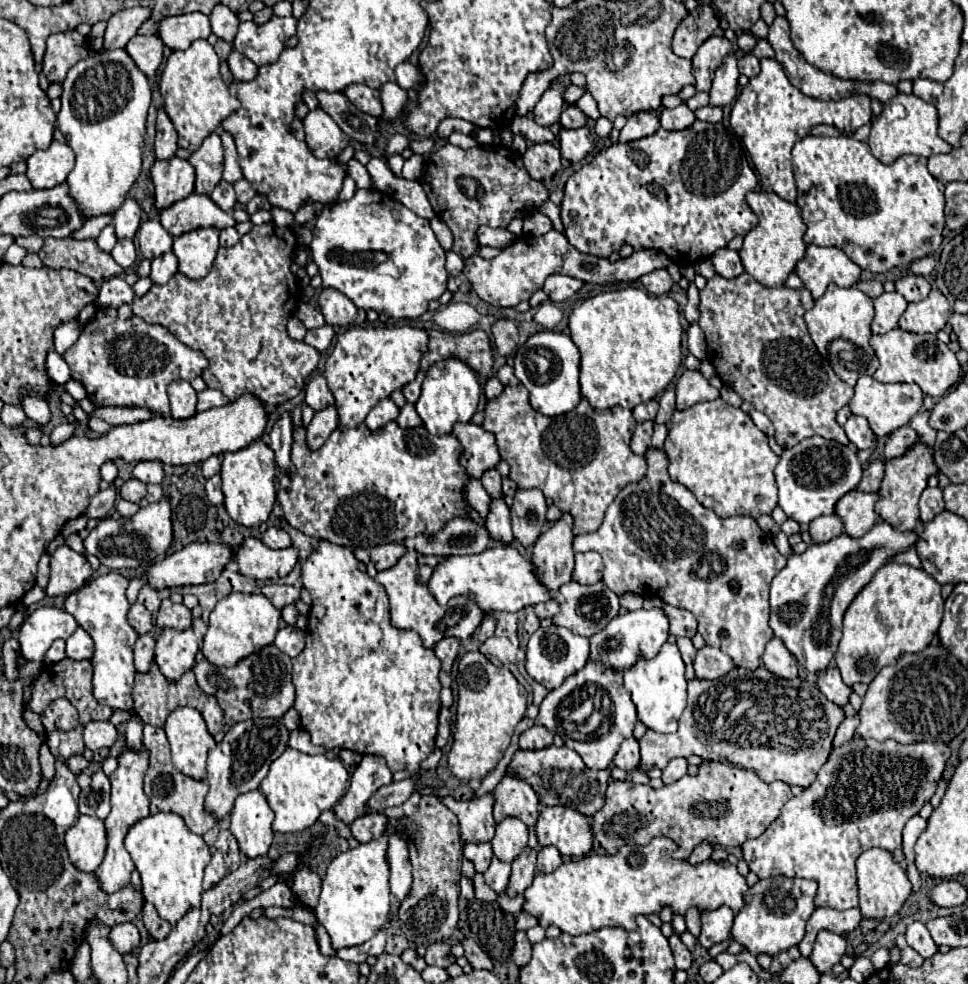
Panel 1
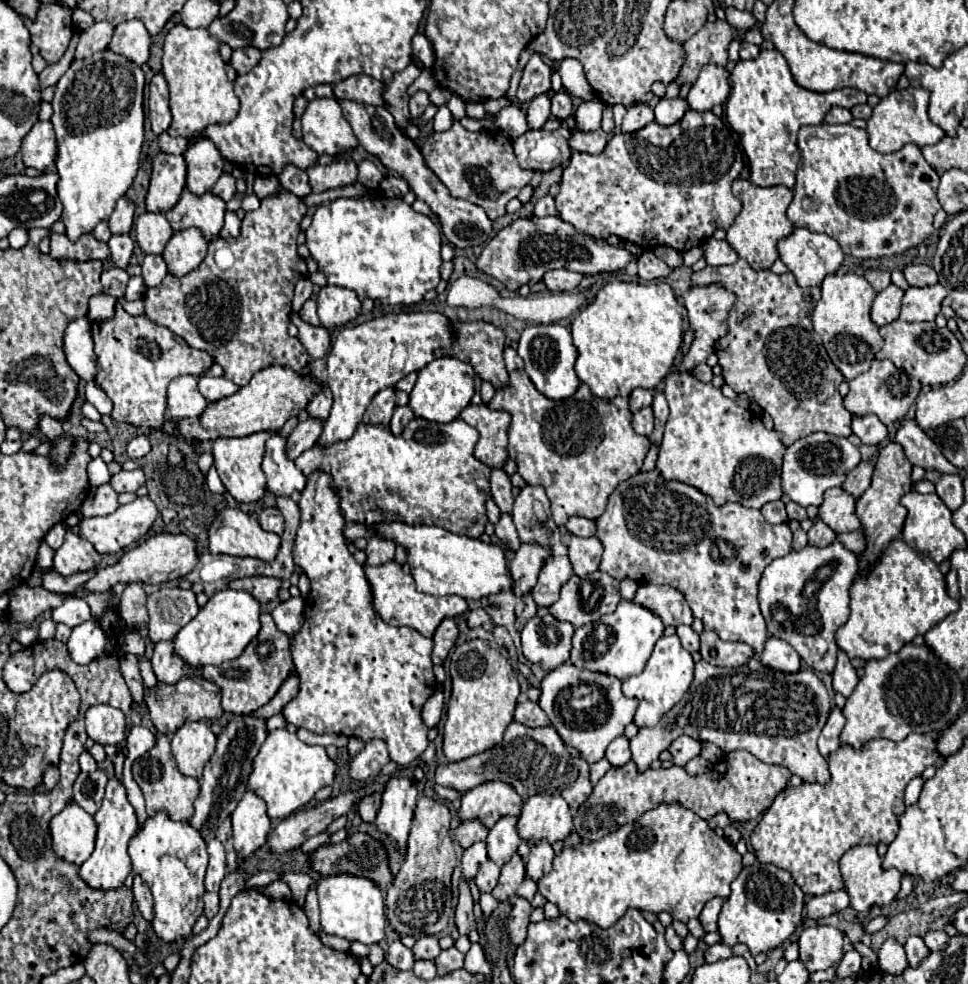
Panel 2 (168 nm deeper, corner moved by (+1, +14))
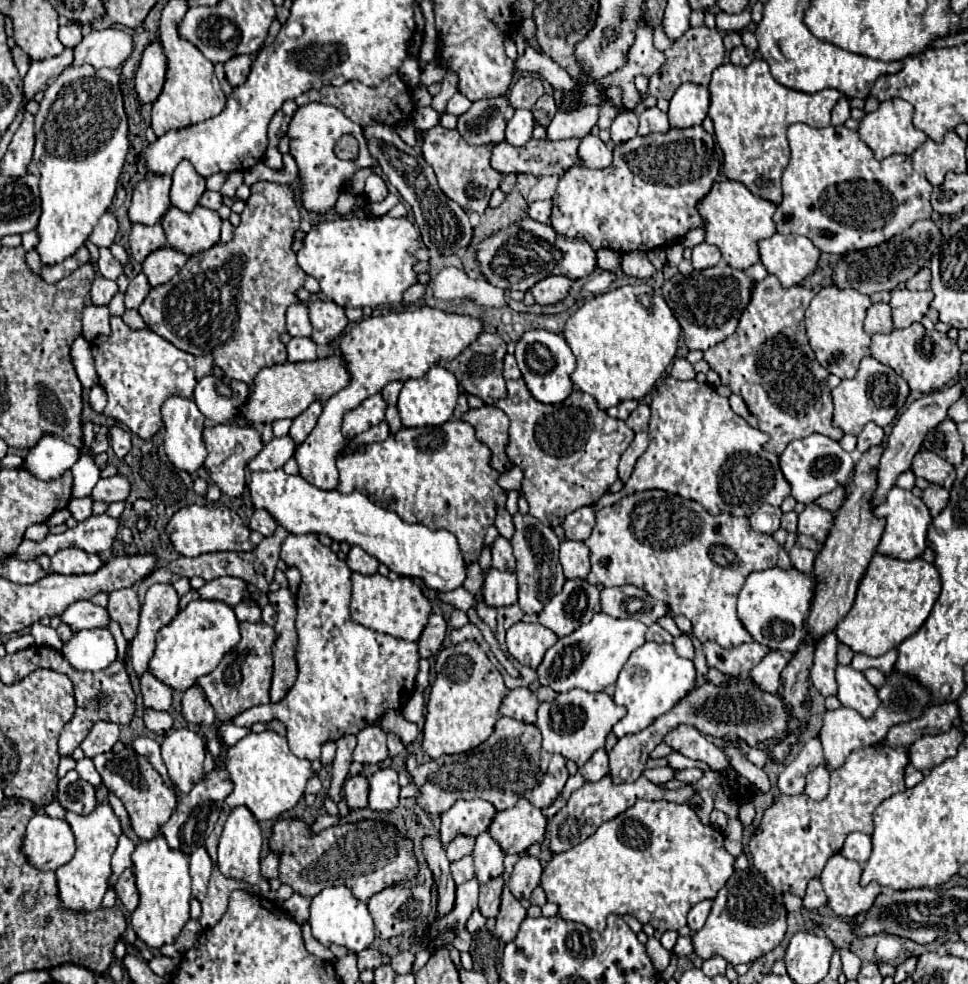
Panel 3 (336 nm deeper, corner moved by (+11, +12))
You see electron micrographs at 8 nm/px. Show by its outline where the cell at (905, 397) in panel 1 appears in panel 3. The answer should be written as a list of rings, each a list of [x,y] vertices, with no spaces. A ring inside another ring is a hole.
[[[870,356],[862,358],[858,374],[852,380],[842,380],[842,384],[832,390],[834,424],[842,428],[846,434],[854,434],[854,436],[868,422],[876,422],[880,428],[886,428],[894,422],[898,410],[904,406],[908,392],[910,392],[908,384],[902,378],[898,378],[898,374],[890,366],[880,364]]]

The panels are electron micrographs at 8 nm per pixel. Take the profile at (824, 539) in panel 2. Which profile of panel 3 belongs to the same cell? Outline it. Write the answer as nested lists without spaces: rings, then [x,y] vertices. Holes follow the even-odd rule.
[[[794,546],[790,550],[790,560],[792,564],[802,570],[802,572],[810,572],[814,568],[814,560],[816,560],[816,554],[808,548],[802,548],[802,546]]]

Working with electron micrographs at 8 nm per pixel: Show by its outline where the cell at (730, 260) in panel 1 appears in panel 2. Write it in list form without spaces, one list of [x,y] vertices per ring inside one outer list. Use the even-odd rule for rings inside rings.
[[[708,240],[704,244],[704,258],[708,266],[722,266],[722,264],[734,264],[738,260],[736,250],[726,240]]]

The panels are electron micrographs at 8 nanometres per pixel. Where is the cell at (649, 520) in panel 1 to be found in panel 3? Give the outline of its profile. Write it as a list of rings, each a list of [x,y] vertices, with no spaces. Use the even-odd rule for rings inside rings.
[[[644,490],[622,496],[616,504],[602,508],[596,514],[596,526],[584,544],[590,548],[592,570],[588,582],[596,586],[624,586],[632,584],[646,590],[656,600],[668,604],[674,616],[684,614],[692,622],[694,636],[700,642],[714,640],[724,648],[754,642],[750,632],[744,628],[736,614],[736,598],[742,588],[742,580],[762,568],[776,566],[780,544],[772,534],[754,532],[746,516],[718,514],[712,516],[698,502],[686,500],[664,490]]]

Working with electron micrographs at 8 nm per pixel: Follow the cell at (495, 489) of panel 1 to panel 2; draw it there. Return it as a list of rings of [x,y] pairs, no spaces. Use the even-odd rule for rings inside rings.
[[[494,468],[492,476],[490,476],[490,484],[492,484],[492,498],[498,504],[498,508],[504,514],[510,514],[514,496],[512,496],[512,484],[510,484],[510,478],[506,476],[506,472],[500,468]]]

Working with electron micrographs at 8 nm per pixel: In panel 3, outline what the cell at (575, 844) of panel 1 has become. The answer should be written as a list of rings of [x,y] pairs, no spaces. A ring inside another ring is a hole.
[[[520,798],[516,806],[502,810],[490,824],[490,834],[506,854],[524,854],[532,844],[542,842],[548,818],[540,808]]]

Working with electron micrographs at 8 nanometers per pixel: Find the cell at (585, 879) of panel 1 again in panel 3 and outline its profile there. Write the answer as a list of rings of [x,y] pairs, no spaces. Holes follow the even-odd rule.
[[[638,800],[638,804],[628,808],[622,816],[602,824],[578,846],[554,854],[544,868],[540,886],[546,892],[546,900],[558,904],[558,914],[564,920],[580,922],[590,930],[602,932],[606,928],[608,914],[632,914],[642,924],[650,922],[658,932],[666,932],[686,926],[690,906],[716,896],[722,884],[726,884],[726,880],[732,876],[732,864],[734,856],[726,852],[724,836],[716,828],[700,824],[694,806]]]

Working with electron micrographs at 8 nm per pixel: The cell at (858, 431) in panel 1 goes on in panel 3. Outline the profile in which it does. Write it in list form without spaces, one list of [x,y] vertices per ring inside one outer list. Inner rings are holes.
[[[868,422],[862,432],[858,434],[858,452],[866,452],[868,448],[876,446],[876,444],[882,444],[884,440],[884,430],[880,426],[876,426],[874,422]]]

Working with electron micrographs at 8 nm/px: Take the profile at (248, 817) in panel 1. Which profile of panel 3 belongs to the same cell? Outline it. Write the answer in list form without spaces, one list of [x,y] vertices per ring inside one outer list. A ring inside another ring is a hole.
[[[246,806],[232,808],[232,812],[224,824],[220,844],[218,844],[218,868],[220,868],[220,872],[228,878],[246,880],[256,892],[264,894],[270,886],[266,880],[260,878],[260,850],[262,850],[262,832],[260,832],[260,826],[258,826],[254,814]]]

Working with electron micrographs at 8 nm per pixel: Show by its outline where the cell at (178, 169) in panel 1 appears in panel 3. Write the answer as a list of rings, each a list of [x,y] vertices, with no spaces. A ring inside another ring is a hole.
[[[148,174],[140,180],[134,188],[132,204],[128,208],[130,222],[140,224],[156,224],[162,220],[164,212],[172,206],[170,204],[170,186],[172,176]]]

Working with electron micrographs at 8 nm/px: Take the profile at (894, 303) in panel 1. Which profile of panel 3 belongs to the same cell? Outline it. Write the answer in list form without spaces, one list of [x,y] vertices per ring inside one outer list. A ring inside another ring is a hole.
[[[872,304],[866,312],[864,320],[864,330],[868,334],[876,332],[890,332],[892,330],[892,314],[890,314],[890,304]]]

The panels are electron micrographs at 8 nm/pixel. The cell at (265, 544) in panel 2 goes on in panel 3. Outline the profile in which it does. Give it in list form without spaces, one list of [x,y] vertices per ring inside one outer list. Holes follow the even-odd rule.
[[[184,506],[168,522],[166,532],[172,540],[172,546],[182,556],[200,556],[206,552],[252,552],[256,544],[250,542],[250,528],[244,526],[240,516],[228,506]]]

